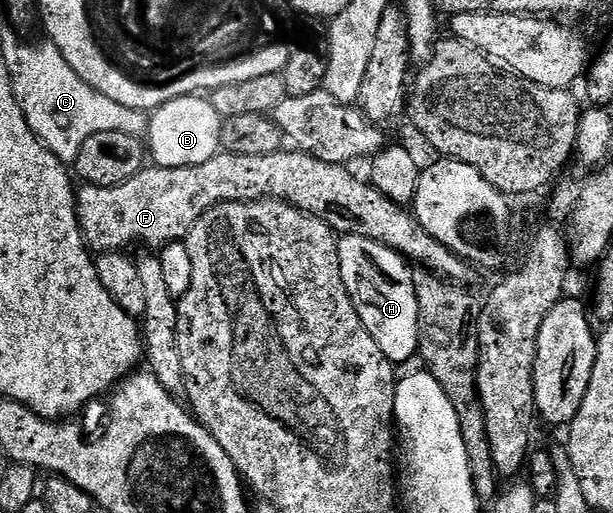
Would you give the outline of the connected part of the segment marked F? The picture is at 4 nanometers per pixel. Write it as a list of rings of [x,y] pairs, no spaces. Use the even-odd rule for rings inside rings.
[[[224,149],[220,154],[210,157],[210,161],[202,161],[202,165],[185,167],[148,165],[122,185],[81,186],[76,196],[76,212],[80,218],[80,231],[84,234],[84,241],[93,252],[120,253],[128,249],[131,243],[144,243],[140,245],[148,249],[159,249],[168,243],[187,240],[196,219],[205,215],[212,207],[218,206],[219,203],[252,203],[256,199],[279,199],[282,203],[290,203],[300,211],[306,212],[307,215],[318,217],[341,236],[357,235],[384,243],[392,251],[404,256],[405,260],[419,265],[425,271],[433,271],[444,279],[451,279],[453,283],[467,284],[469,282],[467,279],[474,274],[469,264],[450,249],[446,249],[442,241],[438,241],[426,231],[407,206],[390,201],[378,188],[373,187],[371,182],[364,180],[363,183],[347,166],[318,161],[318,157],[295,149],[289,151],[281,149],[270,153],[269,156],[244,156]]]

